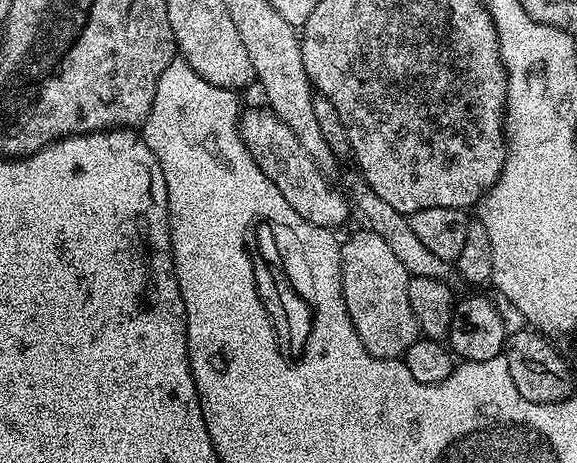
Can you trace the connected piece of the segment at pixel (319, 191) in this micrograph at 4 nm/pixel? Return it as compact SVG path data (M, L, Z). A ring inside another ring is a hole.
M259 106L241 111L238 135L244 140L252 160L256 160L260 172L264 172L264 176L268 176L268 180L272 180L272 184L280 188L280 196L284 196L284 200L288 200L288 204L292 204L292 208L296 208L296 212L304 216L306 222L327 228L339 228L338 226L344 225L346 217L352 214L347 195L339 187L338 191L336 187L330 186L331 179L318 169L312 156L304 152L292 128L288 128L284 120L275 116L273 110Z

